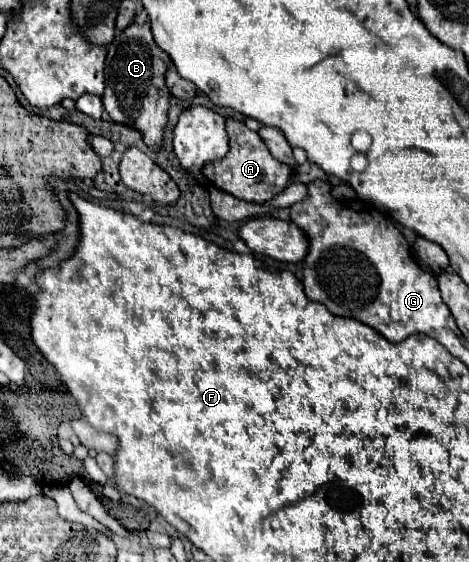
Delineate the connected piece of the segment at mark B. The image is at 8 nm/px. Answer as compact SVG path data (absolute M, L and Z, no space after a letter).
M132 23L122 33L114 37L108 45L106 57L106 89L102 93L102 103L112 121L136 127L142 133L144 143L152 151L162 149L164 127L168 121L168 107L172 93L164 83L164 71L168 71L170 55L162 51L150 33L150 23Z

